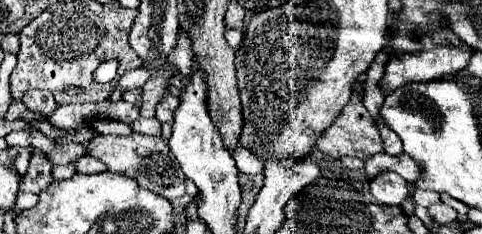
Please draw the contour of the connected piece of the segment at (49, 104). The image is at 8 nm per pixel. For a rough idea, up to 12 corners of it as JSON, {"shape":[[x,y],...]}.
{"shape":[[41,90],[23,94],[23,104],[41,116],[51,116],[57,102]]}

